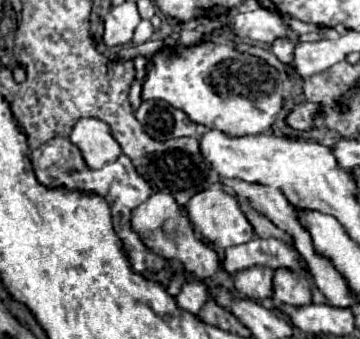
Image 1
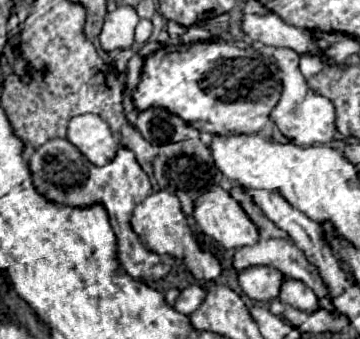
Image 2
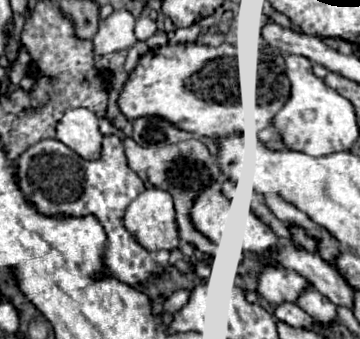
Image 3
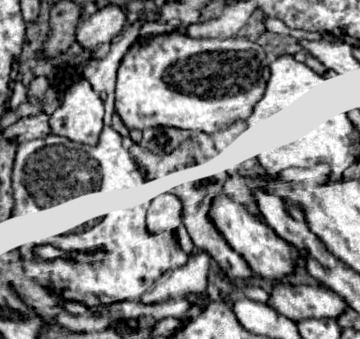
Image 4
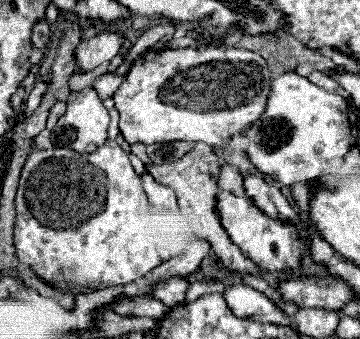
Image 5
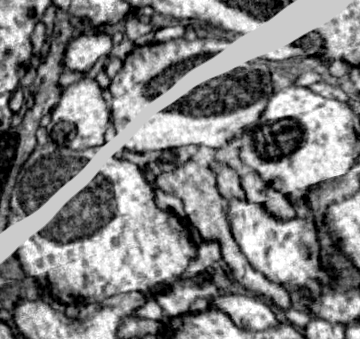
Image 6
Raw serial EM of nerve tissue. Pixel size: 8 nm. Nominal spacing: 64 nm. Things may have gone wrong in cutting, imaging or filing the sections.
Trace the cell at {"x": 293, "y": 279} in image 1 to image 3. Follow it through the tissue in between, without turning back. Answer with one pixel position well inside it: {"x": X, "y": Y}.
{"x": 314, "y": 303}

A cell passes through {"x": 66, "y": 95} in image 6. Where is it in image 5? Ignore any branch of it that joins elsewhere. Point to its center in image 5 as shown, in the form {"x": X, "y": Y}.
{"x": 85, "y": 128}

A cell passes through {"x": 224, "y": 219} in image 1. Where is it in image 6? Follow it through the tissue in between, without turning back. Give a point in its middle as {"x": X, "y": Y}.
{"x": 289, "y": 254}

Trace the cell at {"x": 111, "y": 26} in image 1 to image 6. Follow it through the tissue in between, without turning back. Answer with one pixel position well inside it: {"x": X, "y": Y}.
{"x": 83, "y": 53}

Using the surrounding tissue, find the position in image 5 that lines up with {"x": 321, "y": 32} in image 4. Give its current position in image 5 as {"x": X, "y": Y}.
{"x": 326, "y": 45}

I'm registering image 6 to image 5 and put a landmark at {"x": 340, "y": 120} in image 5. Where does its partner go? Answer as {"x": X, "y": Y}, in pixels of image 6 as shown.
{"x": 344, "y": 126}

